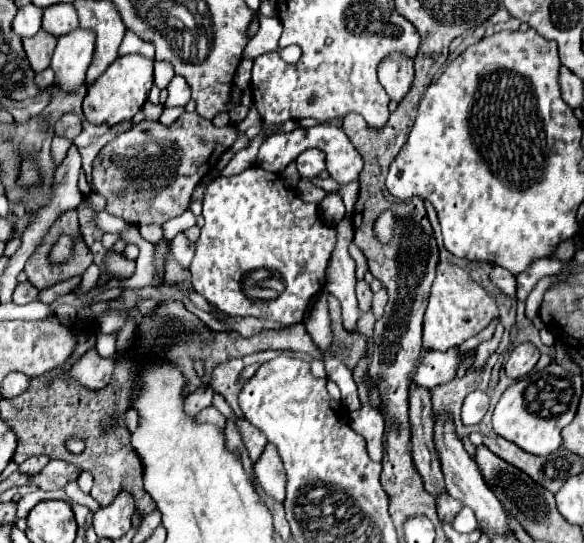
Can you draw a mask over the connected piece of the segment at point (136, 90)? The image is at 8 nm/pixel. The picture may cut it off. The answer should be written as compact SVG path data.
M140 55L118 57L102 77L96 79L92 87L88 87L88 95L84 97L84 117L92 125L106 123L108 127L118 125L122 121L130 121L136 113L142 111L142 105L148 99L148 93L154 85L154 61Z

